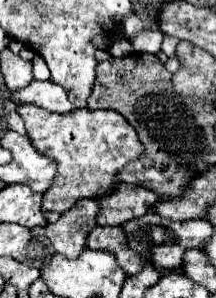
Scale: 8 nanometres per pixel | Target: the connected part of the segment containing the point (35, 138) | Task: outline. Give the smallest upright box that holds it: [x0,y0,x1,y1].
[17,105,143,213]

